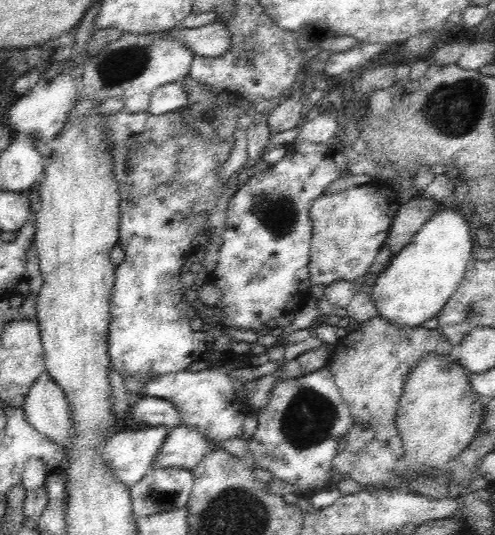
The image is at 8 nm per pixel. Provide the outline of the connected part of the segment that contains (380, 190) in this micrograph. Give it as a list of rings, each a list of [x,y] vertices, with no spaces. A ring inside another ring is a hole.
[[[366,179],[355,187],[320,194],[310,207],[313,236],[309,273],[312,286],[326,287],[338,280],[354,282],[361,276],[367,277],[375,257],[385,246],[392,220],[398,214],[400,205],[395,184],[376,180]]]

